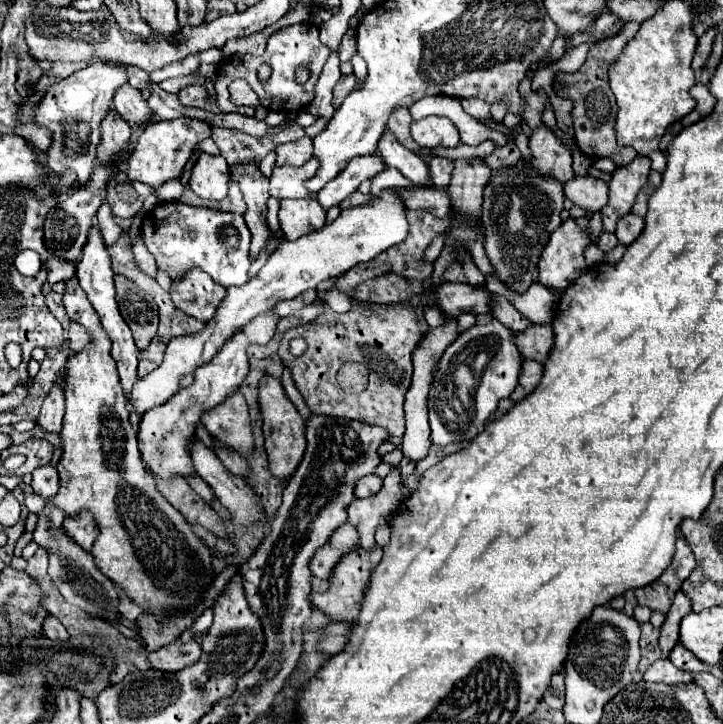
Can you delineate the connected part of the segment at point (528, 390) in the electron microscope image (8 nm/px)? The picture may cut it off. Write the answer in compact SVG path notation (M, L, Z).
M524 360L524 366L522 366L522 374L520 374L520 382L518 382L518 388L512 392L512 400L514 402L520 402L524 400L528 394L532 394L536 390L536 386L540 384L542 380L542 364L538 364L536 360Z

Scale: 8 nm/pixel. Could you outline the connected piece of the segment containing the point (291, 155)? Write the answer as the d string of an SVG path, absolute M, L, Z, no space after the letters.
M308 136L276 148L276 166L302 166L312 158L312 140Z

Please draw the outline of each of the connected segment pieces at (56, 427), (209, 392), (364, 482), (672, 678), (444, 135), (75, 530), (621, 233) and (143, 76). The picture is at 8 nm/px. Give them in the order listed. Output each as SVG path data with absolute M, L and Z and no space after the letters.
M66 368L56 376L38 416L38 426L56 434L62 428L62 416L64 416L64 380L66 380Z
M274 312L256 316L254 322L242 328L242 332L234 334L234 340L230 340L230 344L226 344L226 348L222 348L222 352L210 364L198 368L190 388L182 388L182 392L178 392L178 396L170 398L166 404L142 414L140 430L138 430L138 448L146 468L152 474L156 474L162 480L174 480L176 476L182 478L196 476L190 456L190 446L196 442L196 426L202 422L202 414L222 404L228 396L232 396L240 388L250 368L246 348L252 342L266 344L266 340L270 340L274 334L276 324L278 318L274 316Z
M368 474L364 478L360 478L356 482L356 488L354 488L354 496L356 498L366 498L366 496L372 496L374 492L378 492L378 488L382 486L382 478L374 476L374 474Z
M660 658L654 664L650 664L650 668L644 672L642 676L644 682L664 682L664 684L682 684L682 682L690 682L692 676L690 672L684 672L680 668L676 668L668 658Z
M428 116L412 122L412 138L418 142L418 146L426 148L438 148L438 146L454 148L460 144L456 126L442 116Z
M82 512L78 518L66 518L62 526L64 526L66 536L74 544L78 544L86 552L92 550L92 544L98 536L98 528L96 528L94 520L90 518L90 512Z
M626 214L626 216L622 216L622 220L618 220L616 236L618 236L620 244L628 246L642 234L642 230L644 230L644 220L636 214Z
M126 66L126 70L128 70L128 84L132 88L136 88L136 90L150 90L152 88L154 82L150 80L150 76L144 70L140 70L138 66Z

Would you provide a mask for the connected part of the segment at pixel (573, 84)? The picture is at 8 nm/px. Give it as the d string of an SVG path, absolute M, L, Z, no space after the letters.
M622 28L618 34L608 36L596 44L590 46L590 52L586 56L586 62L582 64L580 70L576 72L556 72L554 76L554 84L552 90L558 92L560 98L570 98L574 108L572 108L572 118L574 122L578 122L580 118L584 118L584 138L576 138L578 148L590 156L590 158L602 158L608 156L616 162L616 166L624 166L628 162L634 160L636 152L630 146L618 146L616 140L616 100L614 100L614 92L608 84L608 66L616 60L616 56L622 52L622 48L626 46L626 42L636 34L636 30L626 30Z

